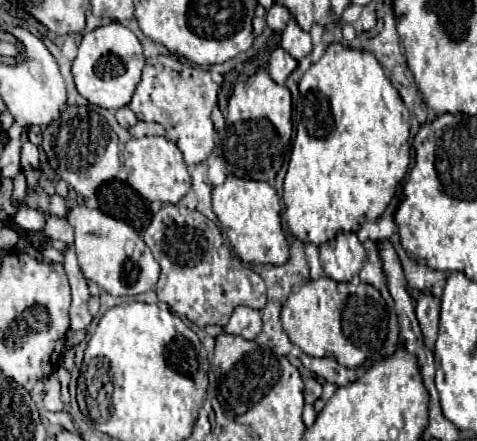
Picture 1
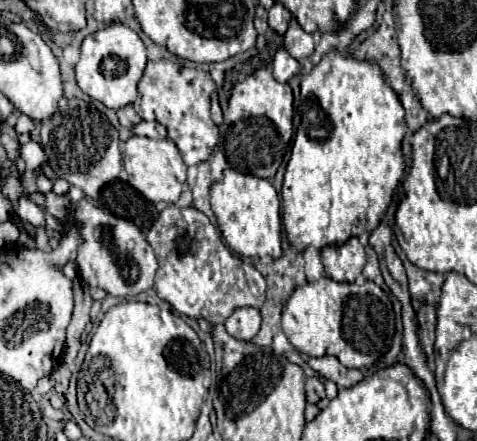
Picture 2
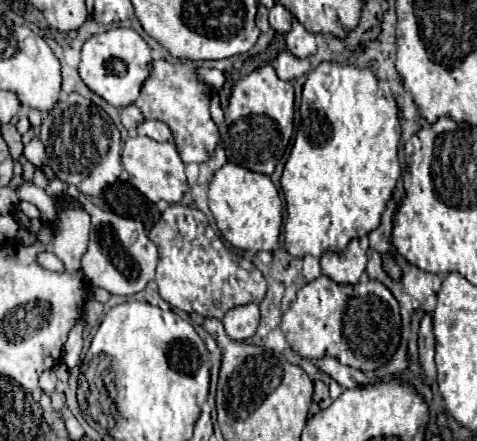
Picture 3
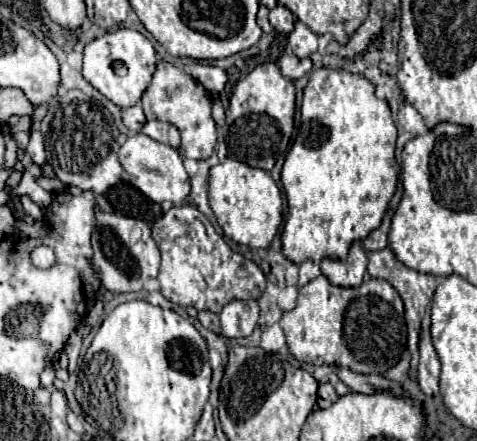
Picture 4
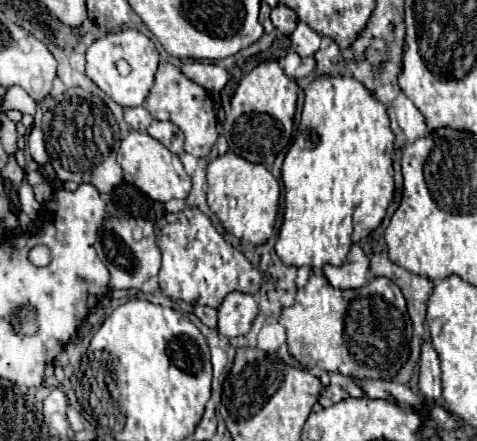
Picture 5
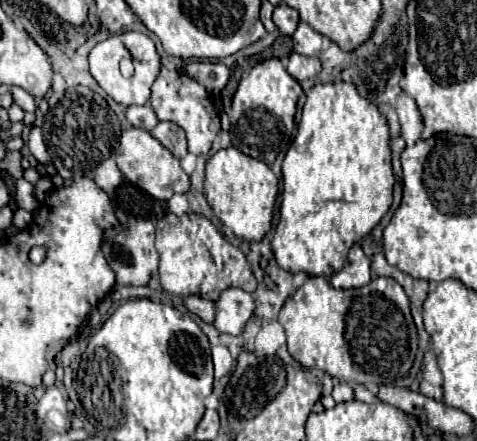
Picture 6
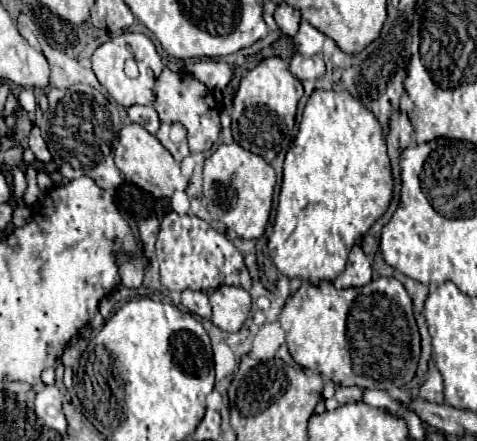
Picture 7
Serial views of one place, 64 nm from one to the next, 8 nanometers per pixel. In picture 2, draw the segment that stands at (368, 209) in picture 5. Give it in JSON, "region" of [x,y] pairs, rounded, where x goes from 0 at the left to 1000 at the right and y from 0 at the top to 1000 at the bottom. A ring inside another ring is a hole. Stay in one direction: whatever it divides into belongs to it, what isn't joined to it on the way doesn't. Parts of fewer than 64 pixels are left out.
{"region":[[[692,113],[633,177],[629,218],[633,277],[621,295],[621,317],[591,422],[591,503],[612,562],[625,571],[642,558],[671,567],[688,553],[717,553],[734,535],[780,526],[797,508],[822,454],[826,426],[834,422],[851,381],[843,313],[855,295],[847,245],[784,136],[746,136],[709,113]]]}

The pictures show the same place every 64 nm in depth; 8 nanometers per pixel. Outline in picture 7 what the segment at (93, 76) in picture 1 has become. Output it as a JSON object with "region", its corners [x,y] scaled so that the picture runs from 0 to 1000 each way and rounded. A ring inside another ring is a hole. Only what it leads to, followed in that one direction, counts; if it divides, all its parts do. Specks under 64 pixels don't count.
{"region":[[[273,73],[273,77],[252,77],[226,95],[218,95],[214,104],[205,104],[193,122],[193,159],[205,177],[205,186],[222,200],[222,209],[260,245],[277,240],[277,236],[319,236],[323,231],[323,209],[319,195],[327,186],[327,177],[340,163],[340,136],[335,122],[327,118],[323,95],[306,82],[306,77],[289,77],[289,73]],[[264,132],[281,132],[289,145],[289,177],[268,177],[260,168],[260,136]]]}

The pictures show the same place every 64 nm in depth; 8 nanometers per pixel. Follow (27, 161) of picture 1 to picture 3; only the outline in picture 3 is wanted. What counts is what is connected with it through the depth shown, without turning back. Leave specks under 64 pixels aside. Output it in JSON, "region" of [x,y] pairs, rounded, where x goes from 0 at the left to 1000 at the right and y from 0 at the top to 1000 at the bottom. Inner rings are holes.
{"region":[[[67,313],[67,322],[59,322],[59,327],[50,331],[50,354],[55,354],[59,367],[67,367],[75,381],[84,381],[88,367],[92,367],[92,358],[96,358],[88,322],[84,322],[80,313]]]}

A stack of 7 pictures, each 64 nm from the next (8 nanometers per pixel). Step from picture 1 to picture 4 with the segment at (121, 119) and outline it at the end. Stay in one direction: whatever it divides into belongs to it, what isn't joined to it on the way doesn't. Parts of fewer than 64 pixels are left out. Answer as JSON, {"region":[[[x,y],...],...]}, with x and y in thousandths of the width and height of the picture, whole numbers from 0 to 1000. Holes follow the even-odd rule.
{"region":[[[298,245],[260,249],[260,254],[256,254],[256,277],[260,277],[260,286],[264,286],[273,299],[294,295],[294,286],[302,281],[302,254],[298,254]]]}

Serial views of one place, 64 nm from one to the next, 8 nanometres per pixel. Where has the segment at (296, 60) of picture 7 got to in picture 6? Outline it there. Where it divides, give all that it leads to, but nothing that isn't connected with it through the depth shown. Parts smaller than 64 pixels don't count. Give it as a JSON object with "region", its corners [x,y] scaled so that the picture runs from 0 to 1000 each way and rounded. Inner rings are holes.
{"region":[[[621,118],[608,122],[604,132],[604,168],[621,181],[642,181],[642,177],[654,177],[658,168],[671,163],[671,136],[662,127],[654,132],[642,132],[642,127],[629,127]]]}

